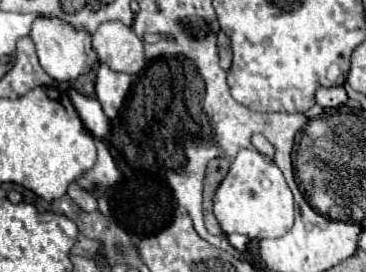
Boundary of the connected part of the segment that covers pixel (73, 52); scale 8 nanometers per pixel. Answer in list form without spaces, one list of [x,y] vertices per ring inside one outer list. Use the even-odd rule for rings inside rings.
[[[46,17],[34,19],[30,35],[36,45],[40,67],[56,81],[72,81],[80,75],[88,75],[98,65],[96,53],[92,51],[92,45],[90,45],[92,37],[86,31],[78,31],[60,19],[46,19]]]

